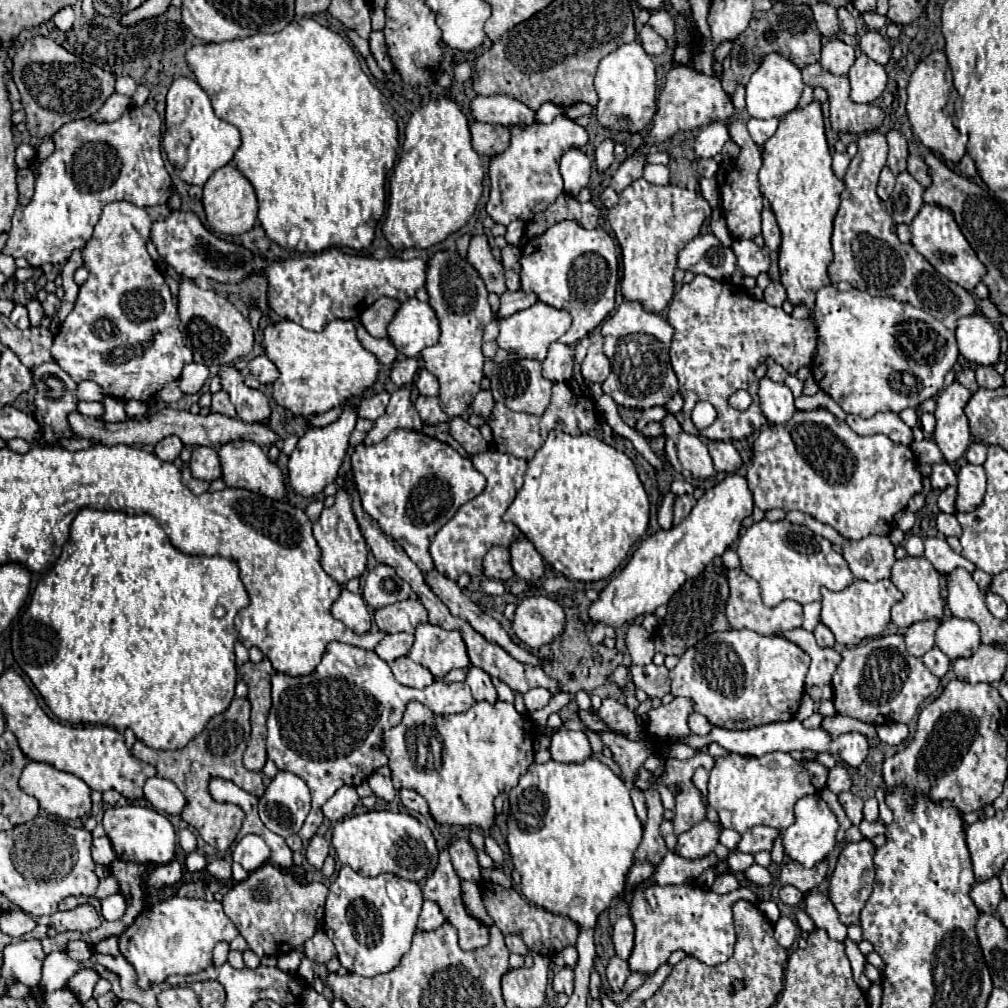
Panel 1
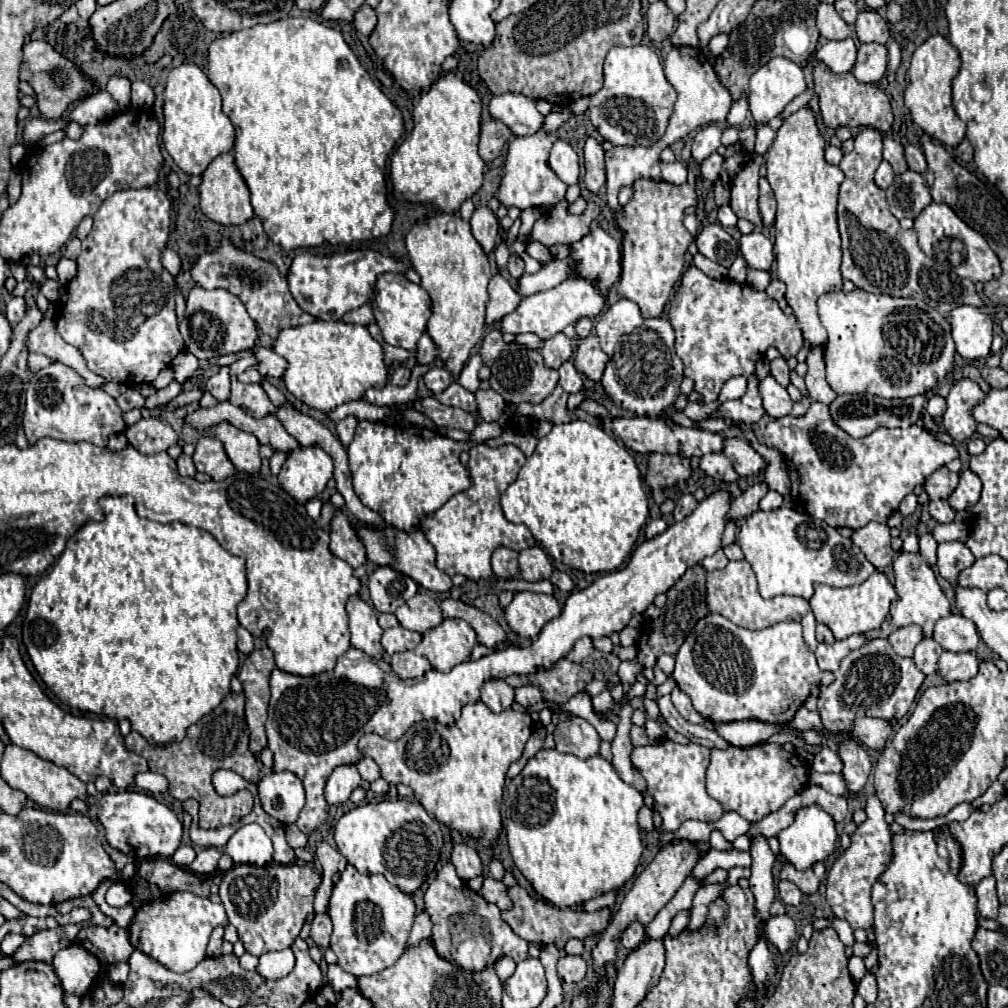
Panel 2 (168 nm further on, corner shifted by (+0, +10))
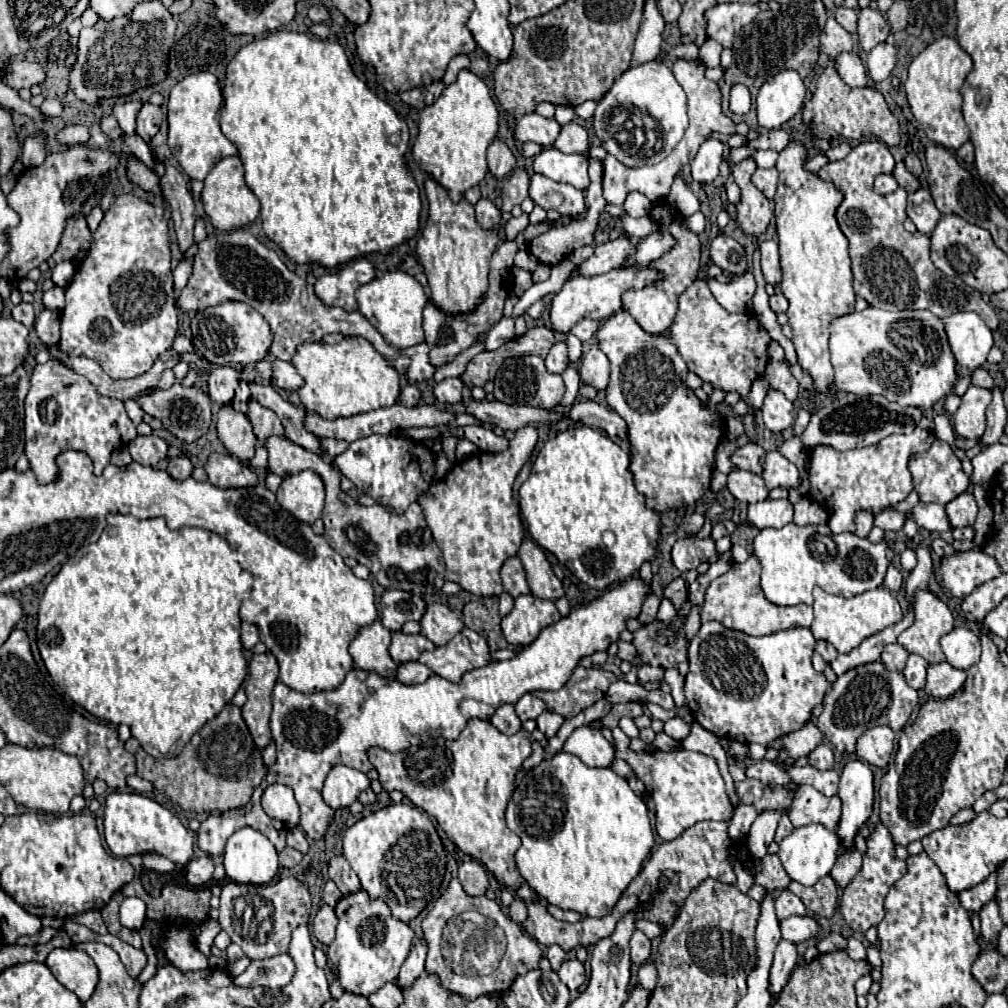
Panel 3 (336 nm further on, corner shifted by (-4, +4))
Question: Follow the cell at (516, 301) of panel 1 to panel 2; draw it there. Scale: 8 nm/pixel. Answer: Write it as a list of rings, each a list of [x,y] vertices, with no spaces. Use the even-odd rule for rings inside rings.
[[[571,257],[565,259],[551,259],[551,263],[543,265],[537,273],[533,275],[523,275],[519,279],[519,293],[523,297],[535,295],[539,291],[547,291],[563,283],[565,279],[575,277],[575,261]]]

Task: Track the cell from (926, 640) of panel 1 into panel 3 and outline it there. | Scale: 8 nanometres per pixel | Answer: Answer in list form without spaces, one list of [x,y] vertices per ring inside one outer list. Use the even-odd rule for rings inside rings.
[[[891,643],[883,649],[881,661],[887,665],[887,669],[901,671],[903,663],[907,663],[907,655],[909,655],[909,651],[905,647],[899,647],[899,643]]]

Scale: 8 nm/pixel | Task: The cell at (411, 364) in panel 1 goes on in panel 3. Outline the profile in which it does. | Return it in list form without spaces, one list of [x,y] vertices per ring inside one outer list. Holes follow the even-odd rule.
[[[403,381],[403,385],[401,385],[401,395],[399,395],[399,401],[401,401],[403,405],[407,405],[407,407],[413,407],[413,405],[417,405],[417,403],[419,403],[419,399],[421,399],[421,393],[419,393],[419,389],[417,389],[413,383],[409,383],[409,381]]]

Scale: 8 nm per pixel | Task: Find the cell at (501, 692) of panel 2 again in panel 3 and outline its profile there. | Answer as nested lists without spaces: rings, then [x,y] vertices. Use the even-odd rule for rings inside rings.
[[[503,703],[501,707],[497,707],[489,721],[505,735],[513,735],[521,729],[521,719],[515,715],[515,707],[511,703]]]

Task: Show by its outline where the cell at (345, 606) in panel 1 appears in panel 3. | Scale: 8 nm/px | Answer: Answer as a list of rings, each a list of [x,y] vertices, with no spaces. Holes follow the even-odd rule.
[[[379,619],[367,627],[361,627],[349,645],[349,653],[355,661],[355,667],[375,671],[387,679],[395,679],[397,665],[387,651],[389,641],[391,631],[387,631]]]

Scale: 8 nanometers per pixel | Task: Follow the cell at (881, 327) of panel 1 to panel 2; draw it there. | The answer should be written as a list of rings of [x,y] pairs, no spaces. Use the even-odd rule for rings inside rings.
[[[863,289],[851,293],[827,293],[819,297],[819,319],[829,333],[825,347],[827,383],[837,395],[871,393],[879,397],[915,397],[937,389],[953,369],[955,343],[949,321],[921,299],[897,299],[891,295],[873,295]]]

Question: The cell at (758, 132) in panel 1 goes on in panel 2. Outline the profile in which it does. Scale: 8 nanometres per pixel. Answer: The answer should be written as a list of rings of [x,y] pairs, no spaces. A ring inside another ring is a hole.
[[[759,123],[757,129],[759,129],[759,131],[757,131],[757,141],[755,141],[755,151],[765,157],[767,151],[771,149],[771,145],[773,145],[775,131],[773,131],[769,125],[765,125],[765,123]]]

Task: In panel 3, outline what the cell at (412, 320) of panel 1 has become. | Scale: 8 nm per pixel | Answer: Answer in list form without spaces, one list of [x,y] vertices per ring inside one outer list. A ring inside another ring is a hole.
[[[393,271],[379,279],[373,279],[371,283],[359,287],[357,301],[359,301],[359,313],[365,315],[373,327],[377,327],[377,331],[383,335],[387,343],[391,343],[391,347],[407,349],[425,343],[421,321],[423,321],[423,309],[429,299],[425,295],[425,289],[409,273]]]

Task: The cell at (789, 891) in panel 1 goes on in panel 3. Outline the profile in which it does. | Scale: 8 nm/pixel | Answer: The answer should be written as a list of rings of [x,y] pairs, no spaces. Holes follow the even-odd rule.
[[[789,889],[781,891],[781,895],[777,897],[775,911],[777,911],[779,919],[791,917],[791,915],[807,915],[807,909],[803,907],[803,901],[797,895],[793,895]]]

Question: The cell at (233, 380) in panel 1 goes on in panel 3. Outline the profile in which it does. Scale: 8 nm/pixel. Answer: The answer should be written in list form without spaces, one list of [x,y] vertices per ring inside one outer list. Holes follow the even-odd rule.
[[[251,399],[247,405],[249,405],[247,417],[249,417],[249,421],[253,425],[253,431],[255,431],[259,441],[267,439],[269,435],[283,435],[283,425],[271,409],[261,407],[255,399]]]

